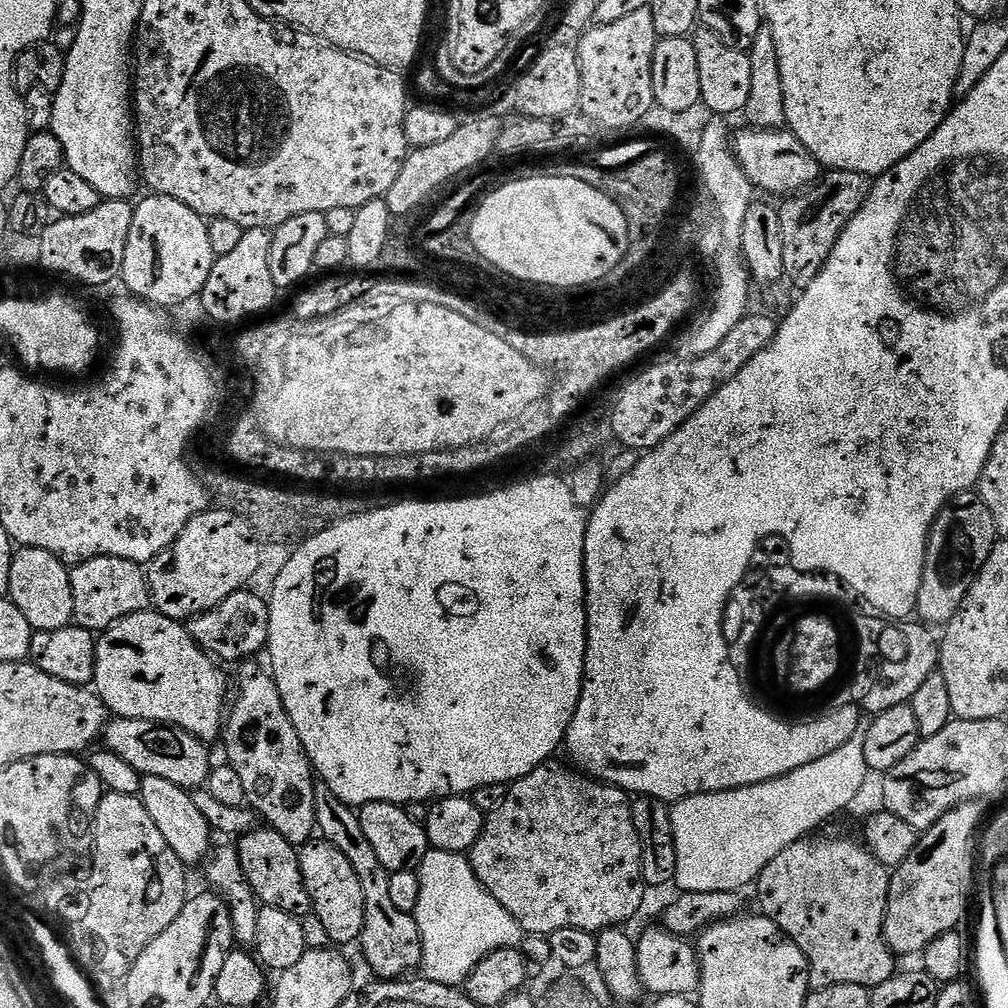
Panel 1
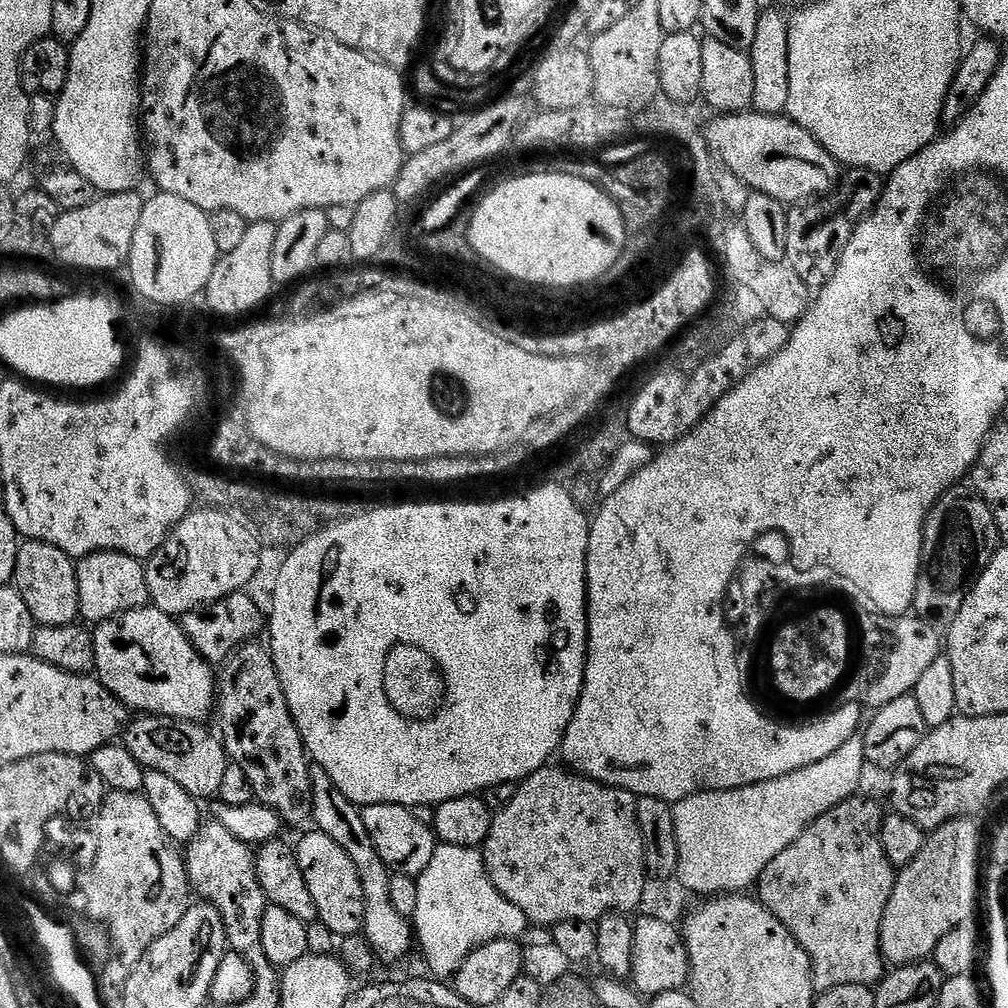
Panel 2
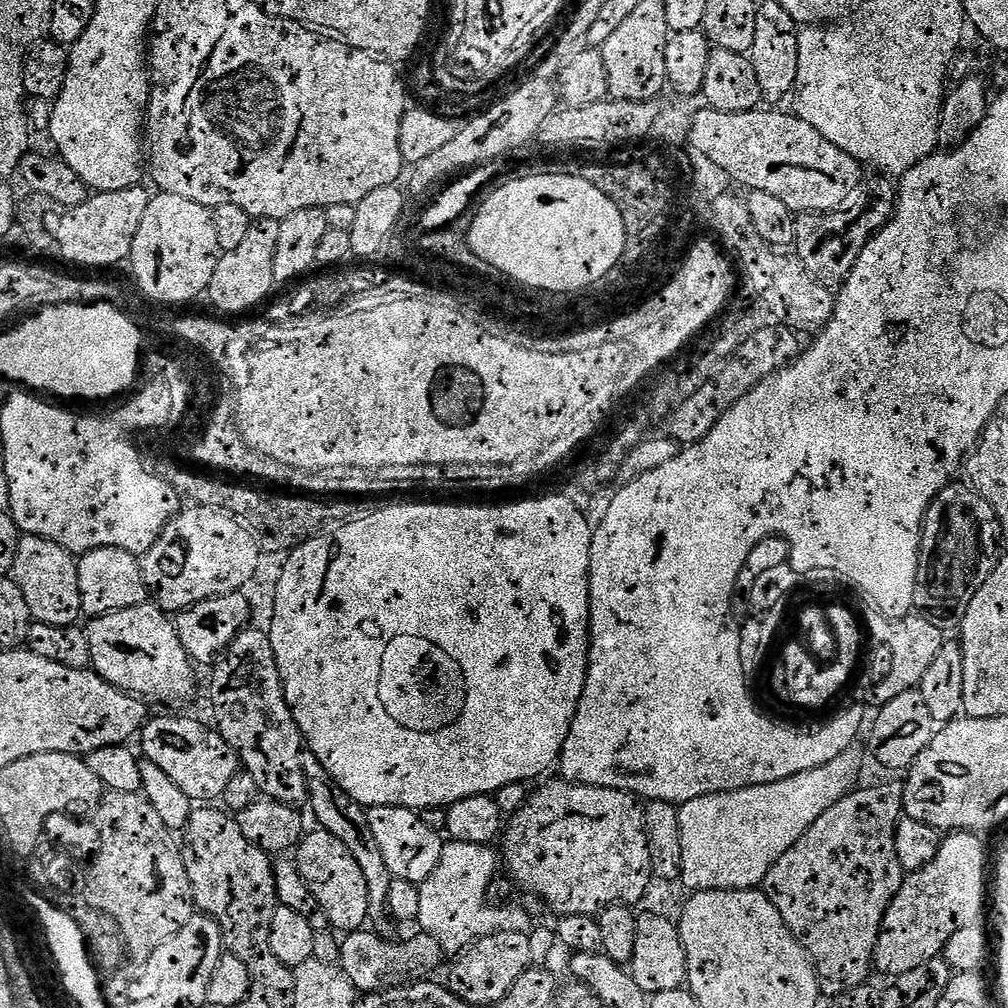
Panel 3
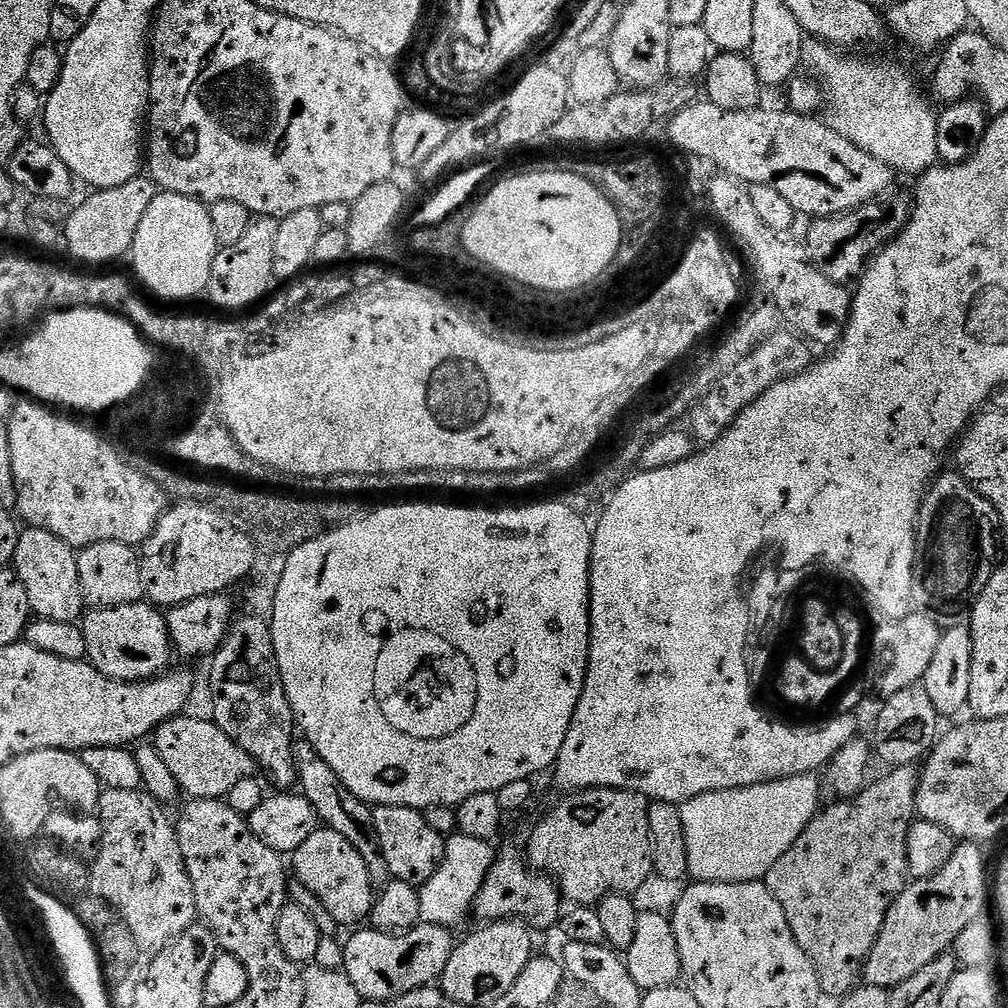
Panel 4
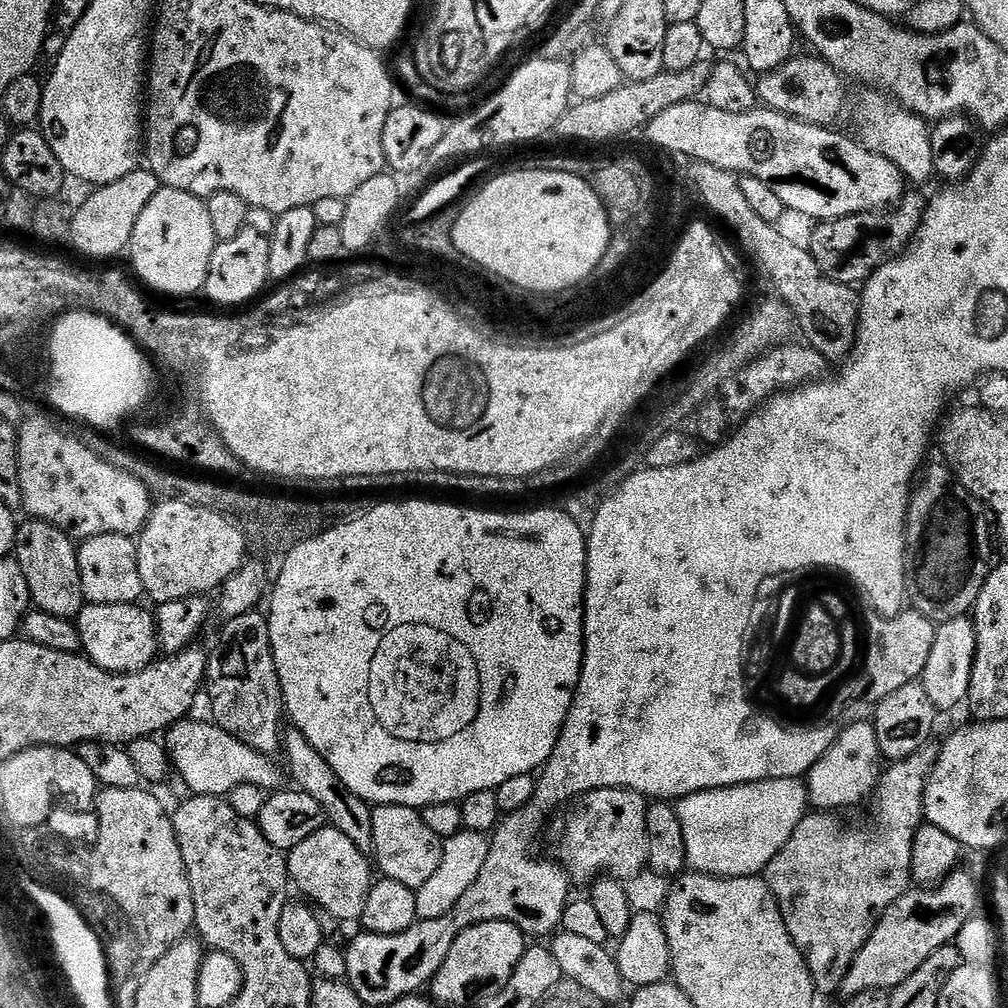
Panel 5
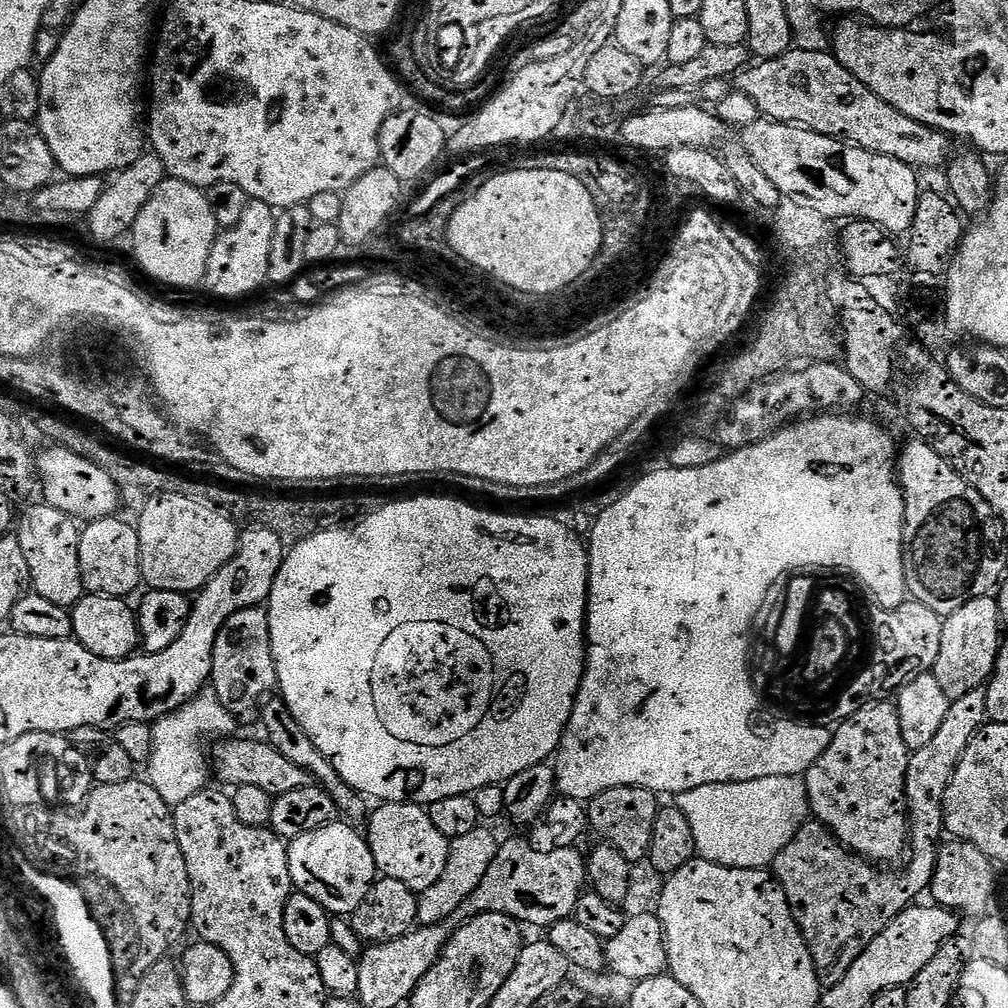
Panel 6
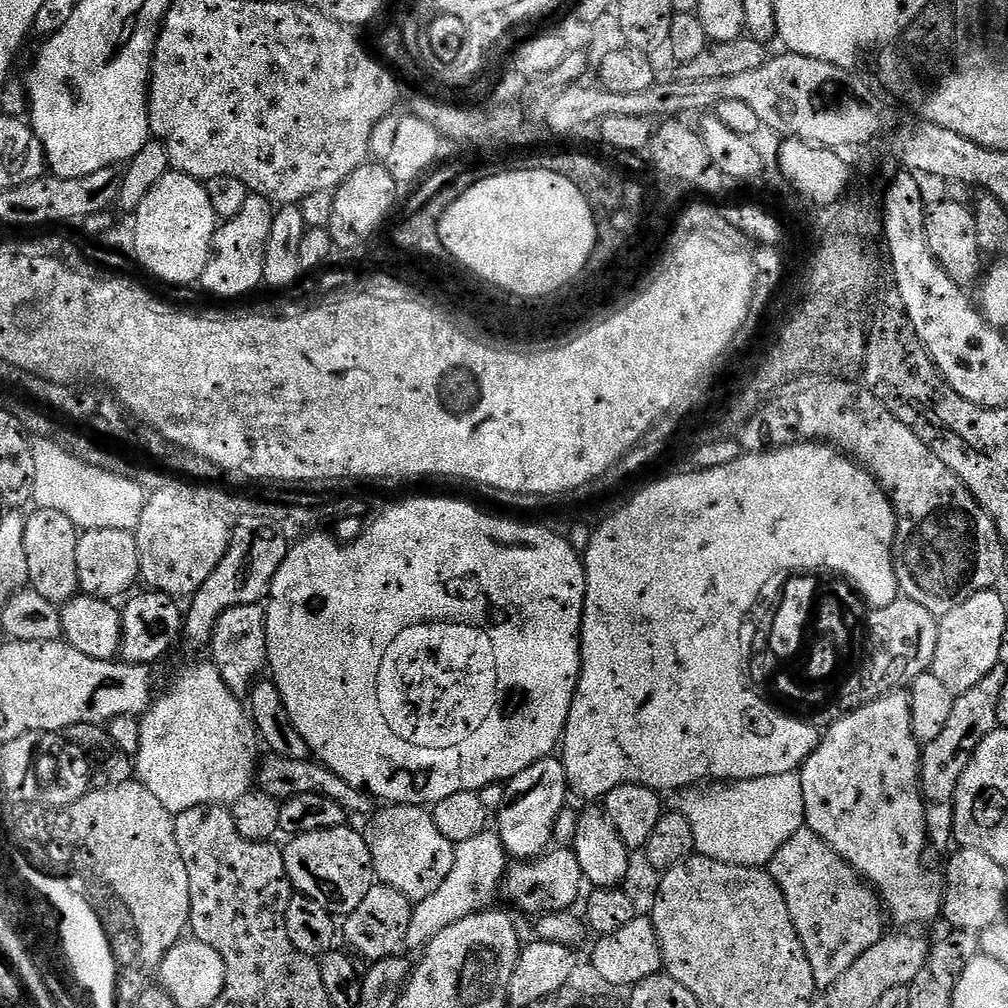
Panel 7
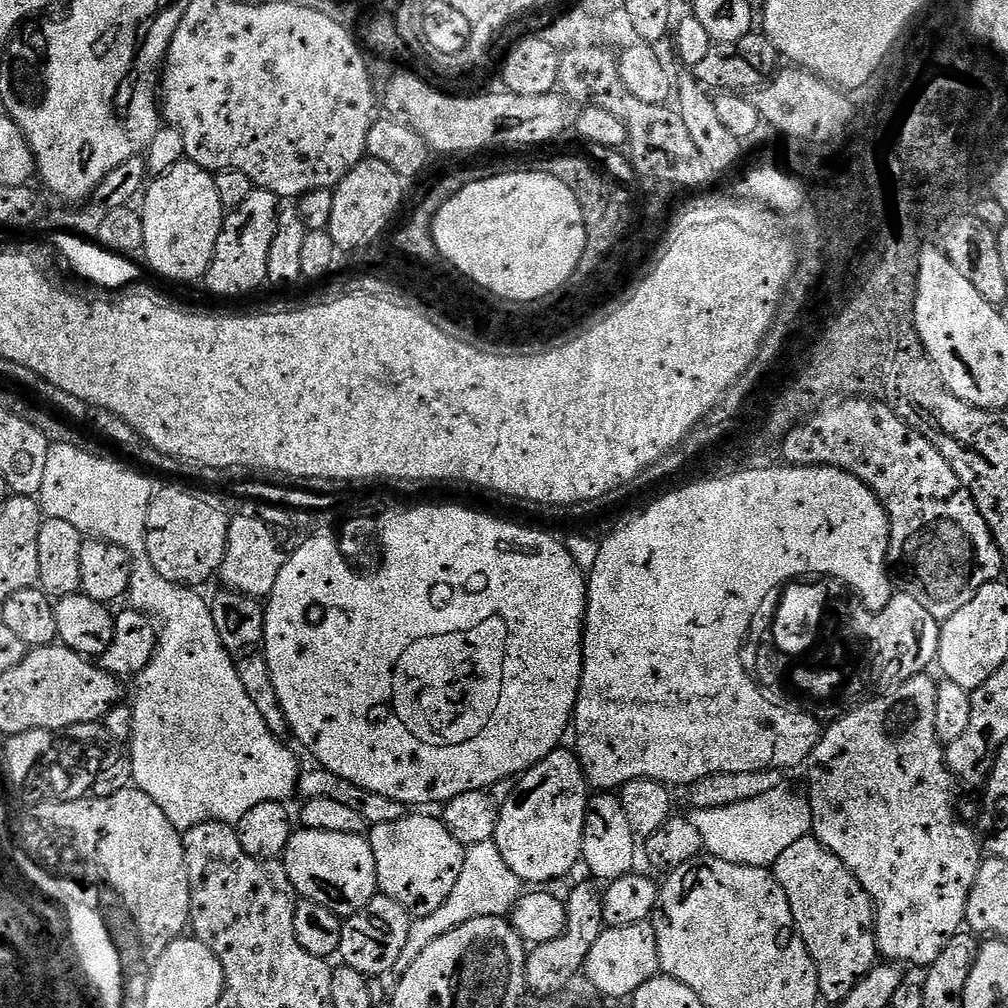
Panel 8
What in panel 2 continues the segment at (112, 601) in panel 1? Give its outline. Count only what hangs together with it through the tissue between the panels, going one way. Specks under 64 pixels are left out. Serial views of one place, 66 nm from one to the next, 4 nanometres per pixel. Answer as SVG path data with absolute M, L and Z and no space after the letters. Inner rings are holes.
M95 552L93 556L85 556L76 564L76 577L78 578L78 602L80 603L81 621L95 626L106 620L113 620L115 616L121 616L123 612L132 612L136 608L149 607L148 583L144 573L145 565L135 560L133 556L127 556L125 552Z

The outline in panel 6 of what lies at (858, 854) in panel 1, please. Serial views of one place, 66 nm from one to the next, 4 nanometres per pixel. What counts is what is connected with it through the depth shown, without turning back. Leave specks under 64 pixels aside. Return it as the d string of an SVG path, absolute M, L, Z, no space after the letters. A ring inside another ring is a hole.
M967 692L962 698L951 701L948 712L938 733L934 734L930 742L924 748L915 749L908 761L908 773L904 779L904 794L910 801L910 844L916 847L912 852L912 861L908 869L901 876L887 876L879 872L879 867L873 866L863 858L857 858L853 853L842 850L842 845L823 824L819 822L806 822L798 830L798 834L778 854L774 865L774 879L788 899L788 906L792 911L792 917L796 920L800 937L808 948L809 955L816 967L816 977L820 979L825 989L830 989L842 978L846 978L846 970L854 966L854 962L886 930L898 913L904 911L913 903L915 896L925 895L926 889L932 882L933 872L936 869L938 848L935 847L936 839L940 832L945 831L944 818L942 815L942 800L939 795L932 793L928 785L928 754L931 752L953 752L959 754L964 752L972 737L979 732L987 719L985 704L977 700L975 693Z

